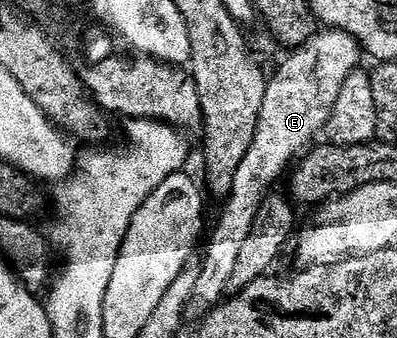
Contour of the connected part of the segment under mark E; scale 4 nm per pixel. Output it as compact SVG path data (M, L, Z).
M329 29L288 55L290 57L279 66L274 76L269 77L253 144L235 175L231 204L221 216L206 260L201 263L193 297L196 304L213 307L223 301L224 292L229 289L231 276L235 273L241 247L251 233L259 208L290 162L292 164L304 156L320 138L319 134L327 129L340 98L339 92L330 90L332 86L344 89L347 79L359 69L360 54L362 47L354 36Z

